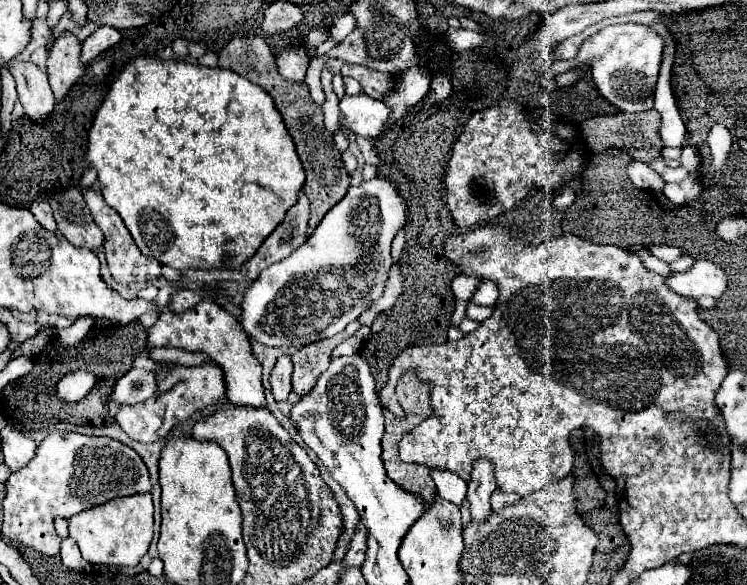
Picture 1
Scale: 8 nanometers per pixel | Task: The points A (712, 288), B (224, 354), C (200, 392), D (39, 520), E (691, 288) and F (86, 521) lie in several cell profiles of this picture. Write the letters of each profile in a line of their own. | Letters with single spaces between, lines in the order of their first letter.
A E
B
C
D
F

